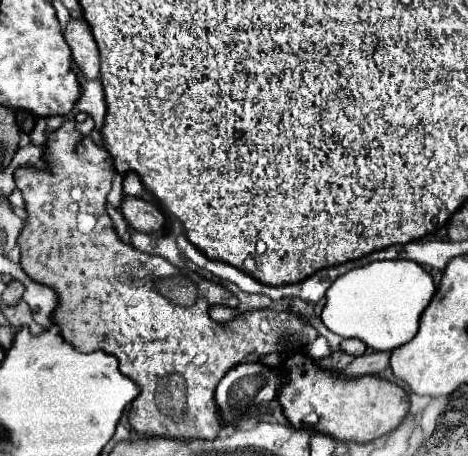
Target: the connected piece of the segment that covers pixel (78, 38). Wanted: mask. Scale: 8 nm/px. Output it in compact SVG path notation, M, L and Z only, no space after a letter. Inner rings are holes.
M71 19L65 29L65 41L71 47L73 61L77 63L85 79L97 79L99 77L99 51L97 51L89 25L85 21Z

